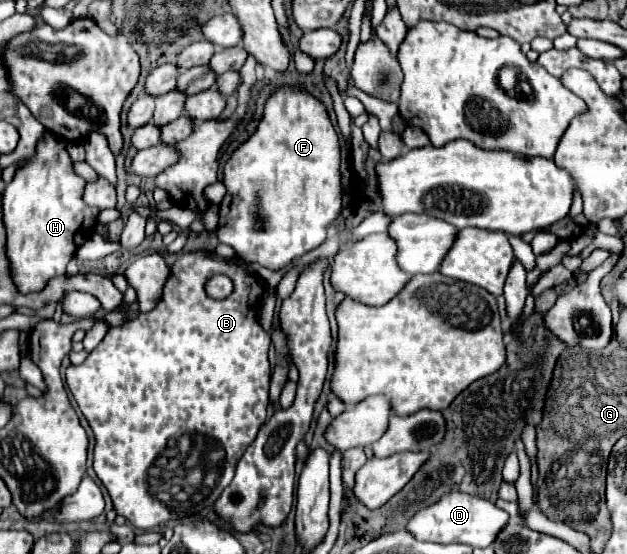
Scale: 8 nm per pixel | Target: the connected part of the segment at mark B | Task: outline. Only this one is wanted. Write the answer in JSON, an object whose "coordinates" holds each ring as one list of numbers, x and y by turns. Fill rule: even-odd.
{"coordinates":[[195,250,193,254,185,252,171,266,171,276,163,288,163,296,151,312,139,314,137,318,133,318,127,324,111,328,107,332,107,336,101,340,101,344,93,352,89,352,89,356,85,358,83,364,67,368,67,386,73,394,73,398,77,400,79,410,89,420,89,426,95,434,93,470,95,470,97,478,103,482,103,486,109,490,109,496,113,500,117,514,125,516,135,528,151,530,151,528,161,526,167,520,171,520,173,518,171,512,177,512,179,516,191,516,191,514,195,514,207,506,213,506,213,502,221,496,225,486,229,486,229,482,233,480,235,466,237,466,239,458,243,456,247,446,255,440,261,424,265,422,267,404,269,404,269,374,271,374,271,364,267,360,267,352,269,352,271,340,269,340,269,334,257,322,257,310,259,310,261,296,263,296,263,284,255,278,255,274,247,272,245,268,235,266,235,264,227,264,227,262,217,260,213,256,207,256,201,250],[215,274,225,274,233,280,235,290,231,296,227,296,223,300,215,300,215,298,209,298,205,294,203,286]]}

